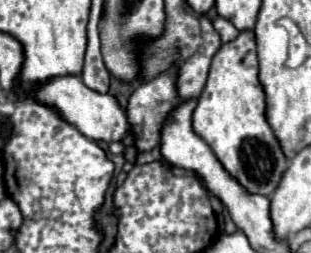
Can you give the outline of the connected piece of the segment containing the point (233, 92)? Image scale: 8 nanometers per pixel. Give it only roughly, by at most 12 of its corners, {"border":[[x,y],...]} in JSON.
{"border":[[255,33],[213,57],[193,129],[271,195],[289,167],[265,111]]}

